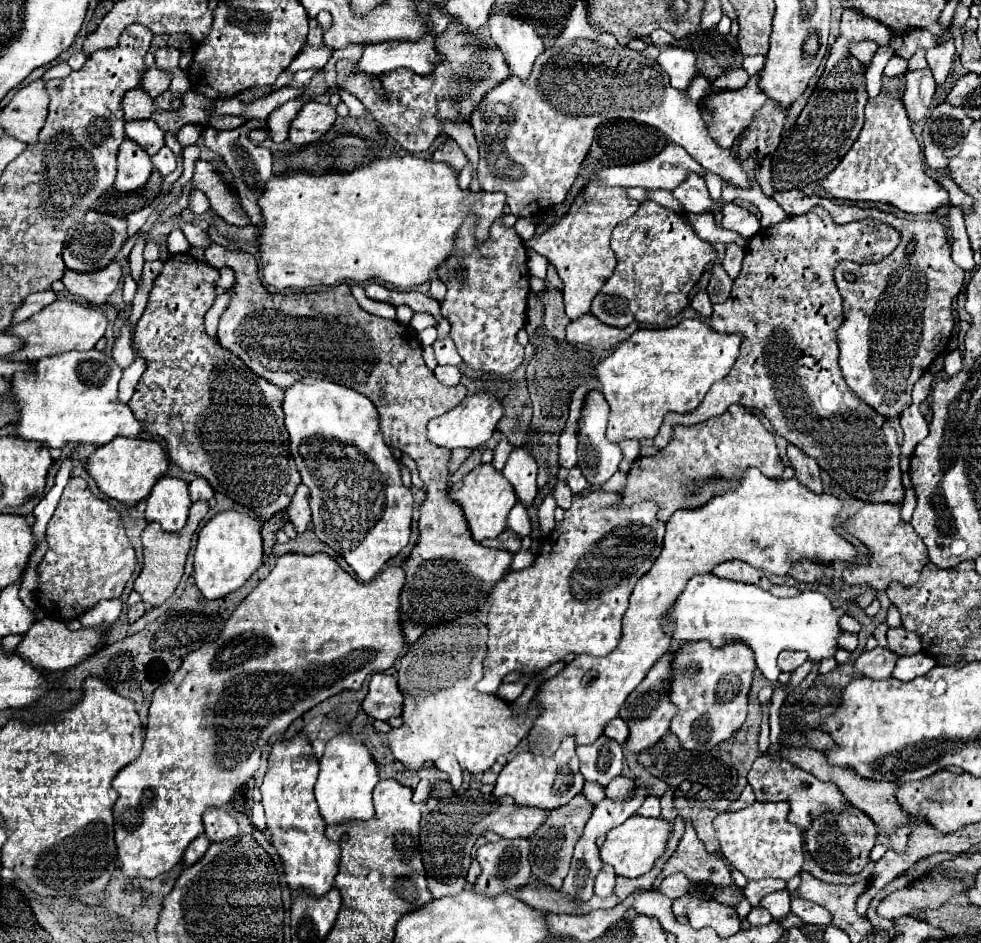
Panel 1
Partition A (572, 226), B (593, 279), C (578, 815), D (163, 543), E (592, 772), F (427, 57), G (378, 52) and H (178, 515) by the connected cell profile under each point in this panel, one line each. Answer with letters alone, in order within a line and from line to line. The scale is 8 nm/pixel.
A B
C
D
E
F G
H

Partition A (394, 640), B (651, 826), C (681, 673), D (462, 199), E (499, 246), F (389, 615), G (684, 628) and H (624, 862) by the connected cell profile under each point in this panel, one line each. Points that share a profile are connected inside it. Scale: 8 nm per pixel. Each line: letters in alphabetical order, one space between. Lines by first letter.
A F
B H
C
D
E
G

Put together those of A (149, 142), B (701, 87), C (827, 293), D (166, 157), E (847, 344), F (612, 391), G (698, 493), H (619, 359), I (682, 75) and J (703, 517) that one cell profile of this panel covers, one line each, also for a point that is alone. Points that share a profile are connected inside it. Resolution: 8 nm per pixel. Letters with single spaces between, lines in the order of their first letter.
A
B
C
D
E
F H
G
I
J

